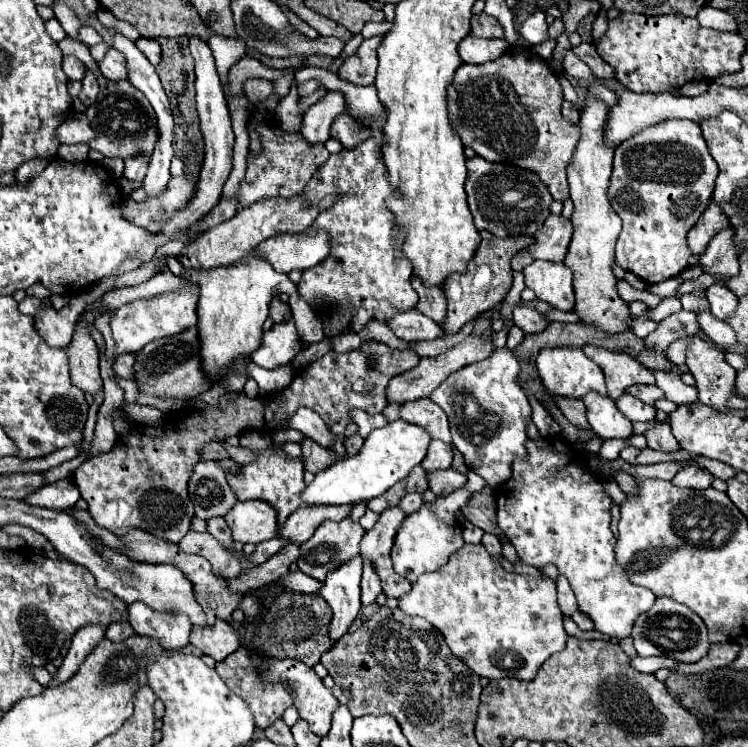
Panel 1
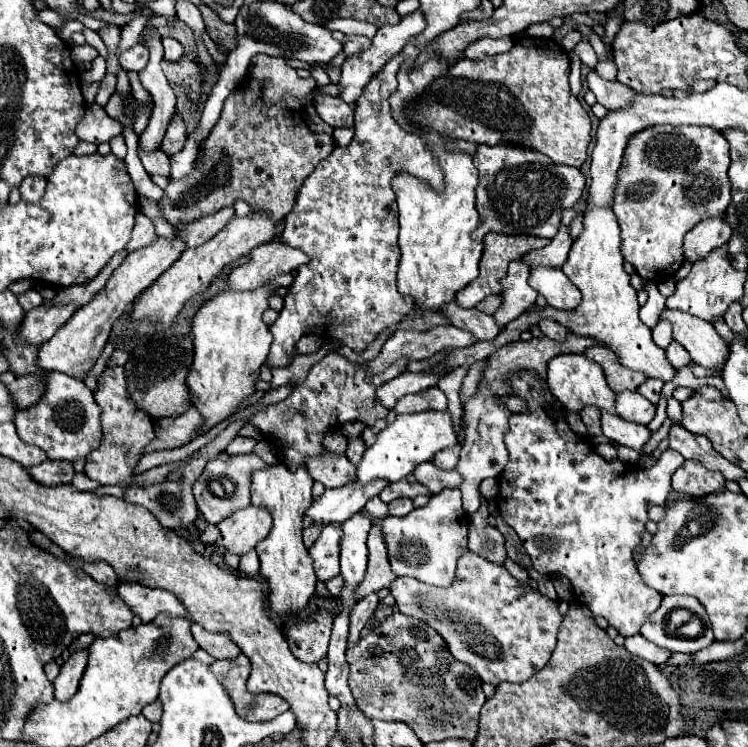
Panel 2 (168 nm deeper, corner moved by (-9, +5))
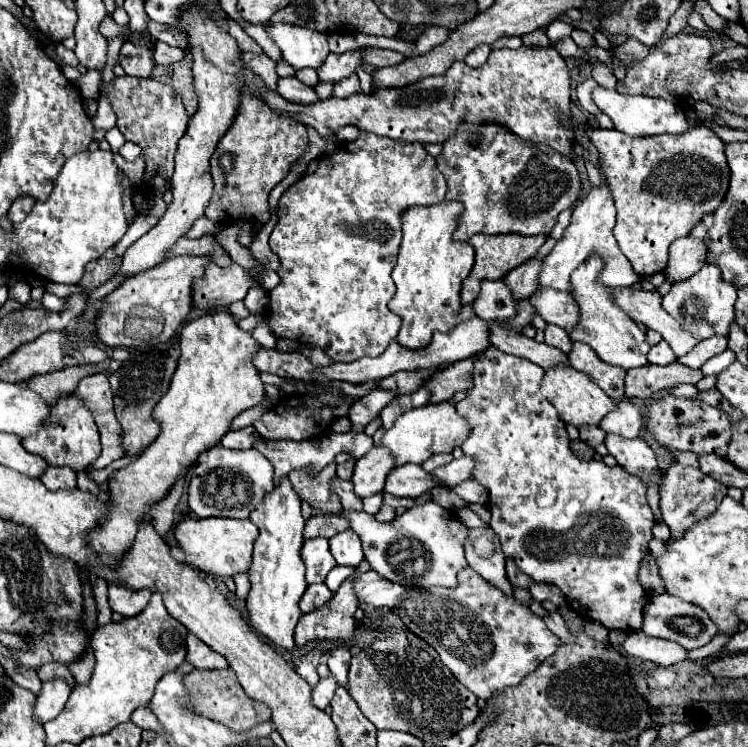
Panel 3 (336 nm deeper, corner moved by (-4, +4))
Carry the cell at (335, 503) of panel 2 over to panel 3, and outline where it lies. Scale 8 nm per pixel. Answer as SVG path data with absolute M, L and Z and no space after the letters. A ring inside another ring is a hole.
M372 447L364 457L356 461L352 483L356 497L364 499L368 495L376 495L384 491L384 483L388 473L394 469L394 461L390 461L390 453L386 449Z

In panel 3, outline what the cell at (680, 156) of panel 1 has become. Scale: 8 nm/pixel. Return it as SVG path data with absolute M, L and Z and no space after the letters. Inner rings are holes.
M694 127L684 135L650 135L650 137L630 137L618 129L592 129L588 137L600 151L600 159L606 167L608 183L612 187L612 197L616 203L616 227L614 237L620 251L632 263L640 277L650 277L662 273L668 263L668 247L674 239L688 235L694 225L702 221L704 215L714 213L724 201L730 181L730 169L724 157L724 143L706 127Z

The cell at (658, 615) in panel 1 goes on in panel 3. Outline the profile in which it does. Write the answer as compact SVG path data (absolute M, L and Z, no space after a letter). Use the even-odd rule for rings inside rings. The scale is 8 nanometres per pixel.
M662 593L662 595L656 595L656 597L650 597L648 599L646 609L644 609L644 625L642 625L642 631L646 635L650 635L650 637L674 641L674 643L682 645L686 651L704 647L718 633L716 625L710 621L710 617L706 615L706 611L702 607L692 605L692 603L686 603L686 601L682 601L682 599L674 597L674 595L668 595L668 593Z

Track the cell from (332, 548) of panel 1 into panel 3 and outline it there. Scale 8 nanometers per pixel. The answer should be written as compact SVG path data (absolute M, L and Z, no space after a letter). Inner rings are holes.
M322 537L304 541L302 559L306 563L306 581L310 585L324 583L328 571L336 565L336 561L328 549L328 539L322 539Z

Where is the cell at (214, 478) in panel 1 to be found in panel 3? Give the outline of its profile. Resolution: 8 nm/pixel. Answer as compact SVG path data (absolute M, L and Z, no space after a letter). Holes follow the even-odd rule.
M212 447L198 457L196 469L188 485L188 505L198 517L234 517L246 519L262 493L272 489L272 465L254 447L248 451L230 451L224 447Z

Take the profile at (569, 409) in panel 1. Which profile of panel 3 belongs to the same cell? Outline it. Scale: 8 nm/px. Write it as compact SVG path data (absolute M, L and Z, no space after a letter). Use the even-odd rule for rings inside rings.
M582 425L580 427L580 439L586 441L590 447L596 447L598 443L602 443L604 437L606 437L606 433L600 427L594 427L594 425Z

